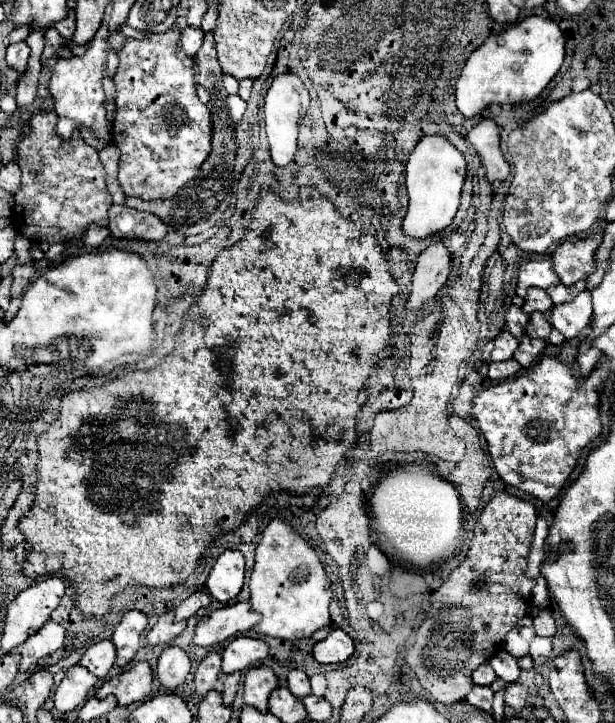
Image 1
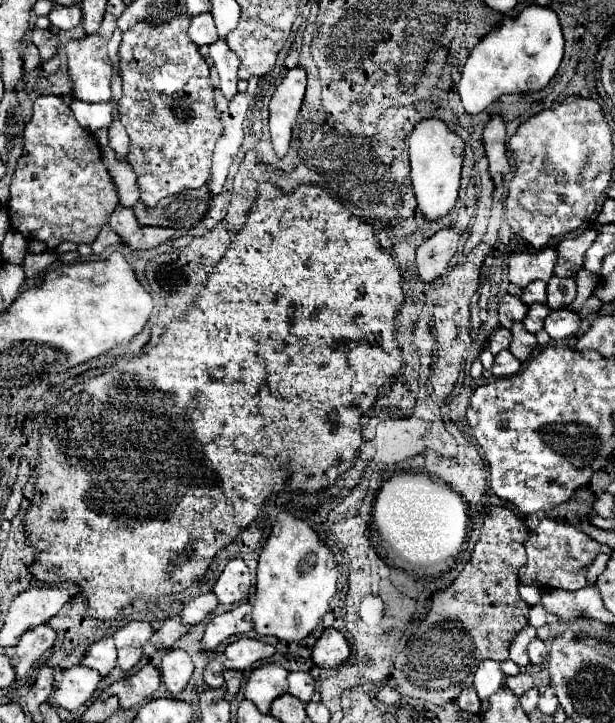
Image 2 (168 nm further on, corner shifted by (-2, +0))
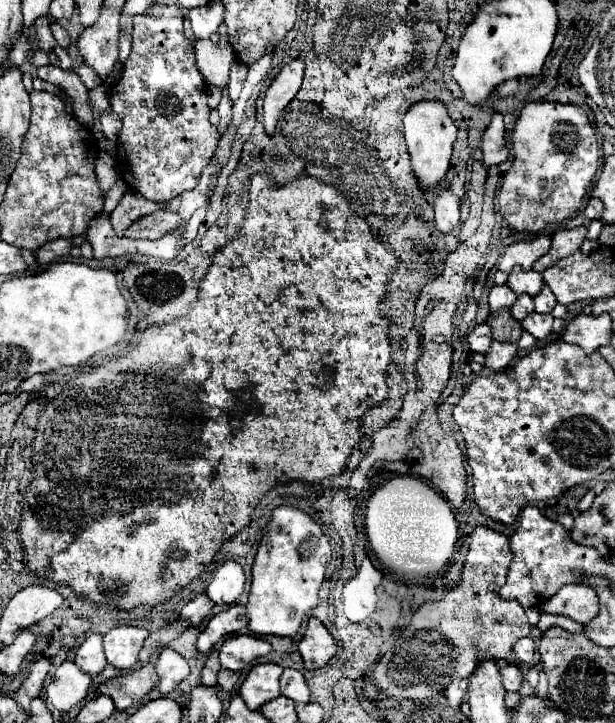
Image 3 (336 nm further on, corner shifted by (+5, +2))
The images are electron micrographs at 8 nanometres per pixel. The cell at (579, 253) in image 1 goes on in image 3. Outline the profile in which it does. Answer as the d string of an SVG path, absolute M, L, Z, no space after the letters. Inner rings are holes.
M578 226L572 230L556 230L552 234L552 248L548 250L548 254L544 254L534 262L534 270L544 272L548 266L554 266L558 260L574 254L576 250L580 250L584 238L586 238L586 226Z

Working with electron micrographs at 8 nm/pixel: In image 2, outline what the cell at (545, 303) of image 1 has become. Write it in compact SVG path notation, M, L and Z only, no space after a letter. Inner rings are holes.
M539 280L527 284L527 286L523 288L521 300L523 300L523 304L527 304L527 306L529 306L529 304L535 304L535 302L547 304L547 286L545 286L543 282L539 282Z

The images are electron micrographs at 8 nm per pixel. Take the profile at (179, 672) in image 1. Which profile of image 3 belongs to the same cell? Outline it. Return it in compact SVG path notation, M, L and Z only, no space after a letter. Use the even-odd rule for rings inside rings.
M164 648L162 654L158 656L156 672L160 676L160 684L158 684L160 692L168 694L190 674L190 668L188 668L188 662L178 652Z

